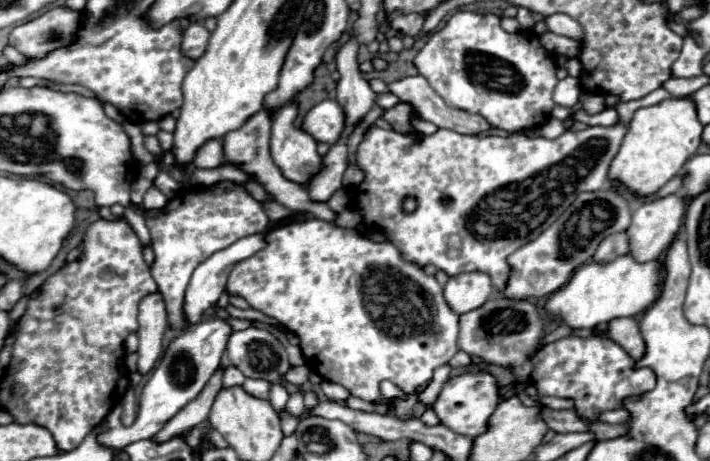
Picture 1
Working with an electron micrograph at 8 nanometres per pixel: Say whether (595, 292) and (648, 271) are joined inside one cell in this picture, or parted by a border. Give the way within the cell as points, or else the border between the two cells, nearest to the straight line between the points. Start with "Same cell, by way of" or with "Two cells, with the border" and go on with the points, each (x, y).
Same cell, by way of (622, 290)

